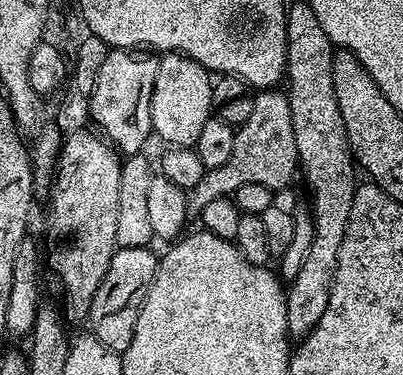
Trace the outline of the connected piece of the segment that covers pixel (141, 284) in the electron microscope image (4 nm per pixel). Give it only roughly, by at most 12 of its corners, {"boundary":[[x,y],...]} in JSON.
{"boundary":[[116,248],[93,295],[90,332],[120,355],[159,257]]}

